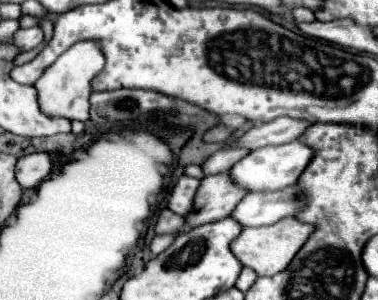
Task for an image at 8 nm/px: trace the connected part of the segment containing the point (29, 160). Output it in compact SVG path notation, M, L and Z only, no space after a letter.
M44 152L38 154L28 154L18 160L16 164L16 180L22 186L22 190L32 190L38 188L40 182L44 182L50 174L50 158Z

